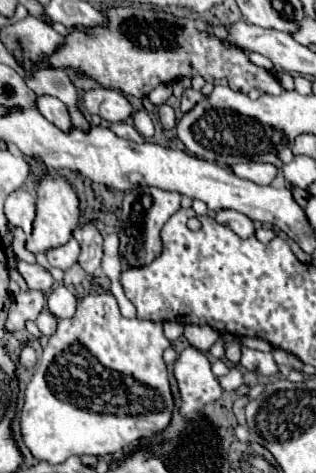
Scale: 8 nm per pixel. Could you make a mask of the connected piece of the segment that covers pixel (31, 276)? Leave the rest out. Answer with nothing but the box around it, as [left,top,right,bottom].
[16,259,54,293]

